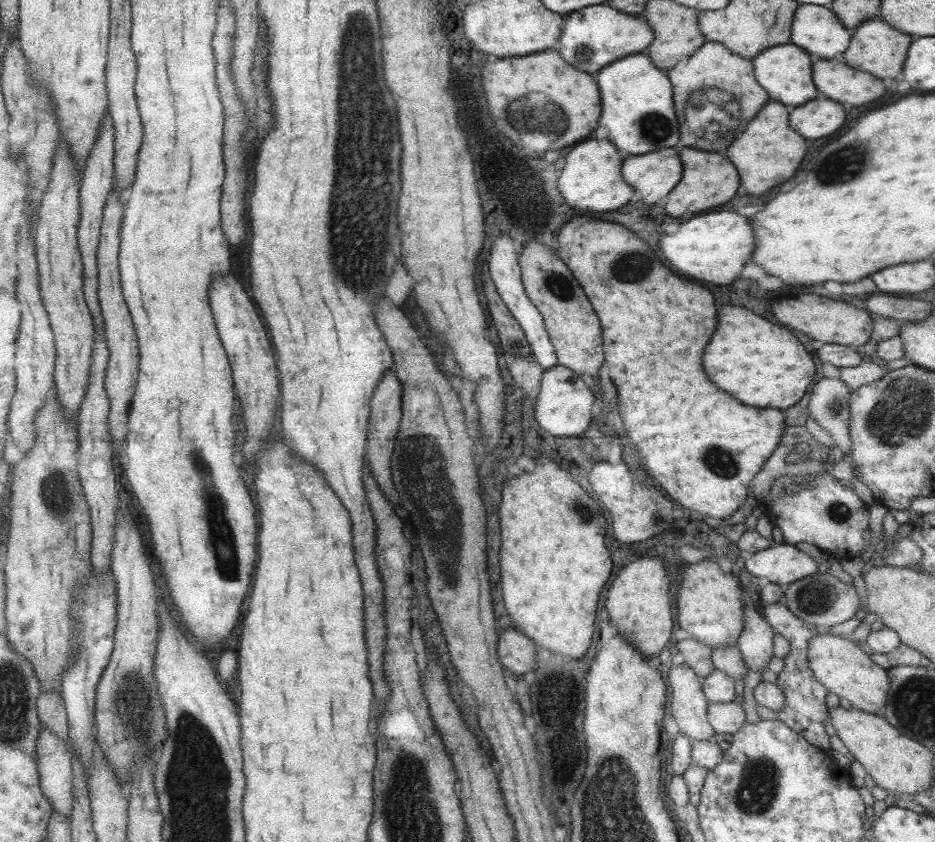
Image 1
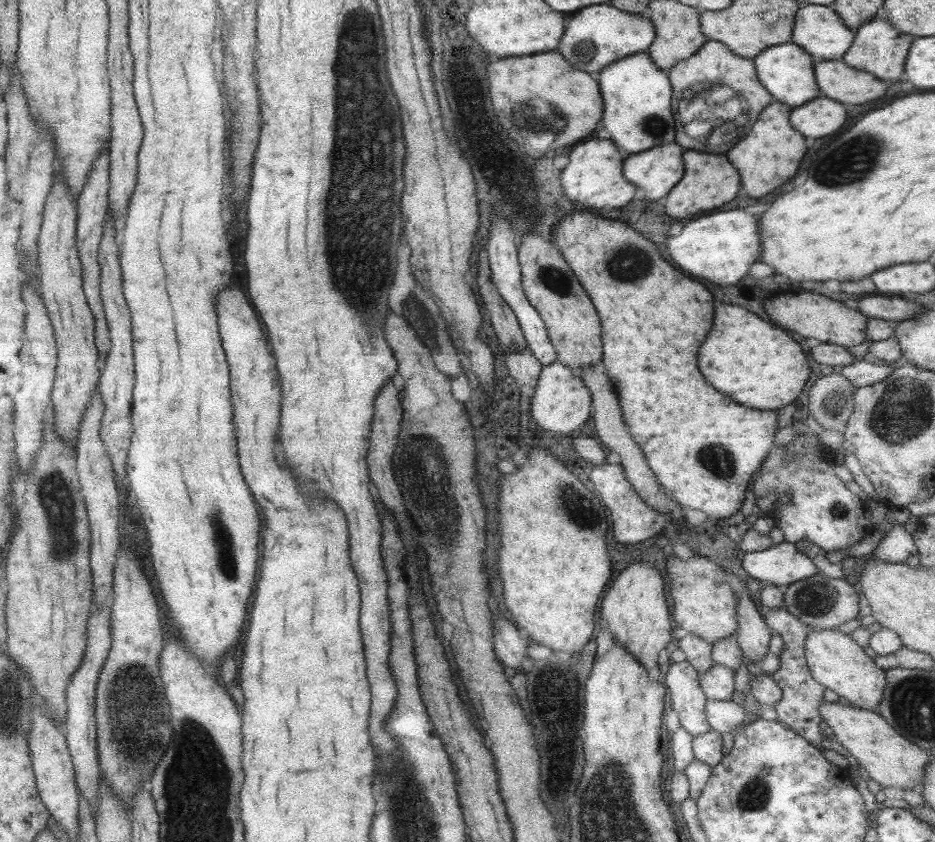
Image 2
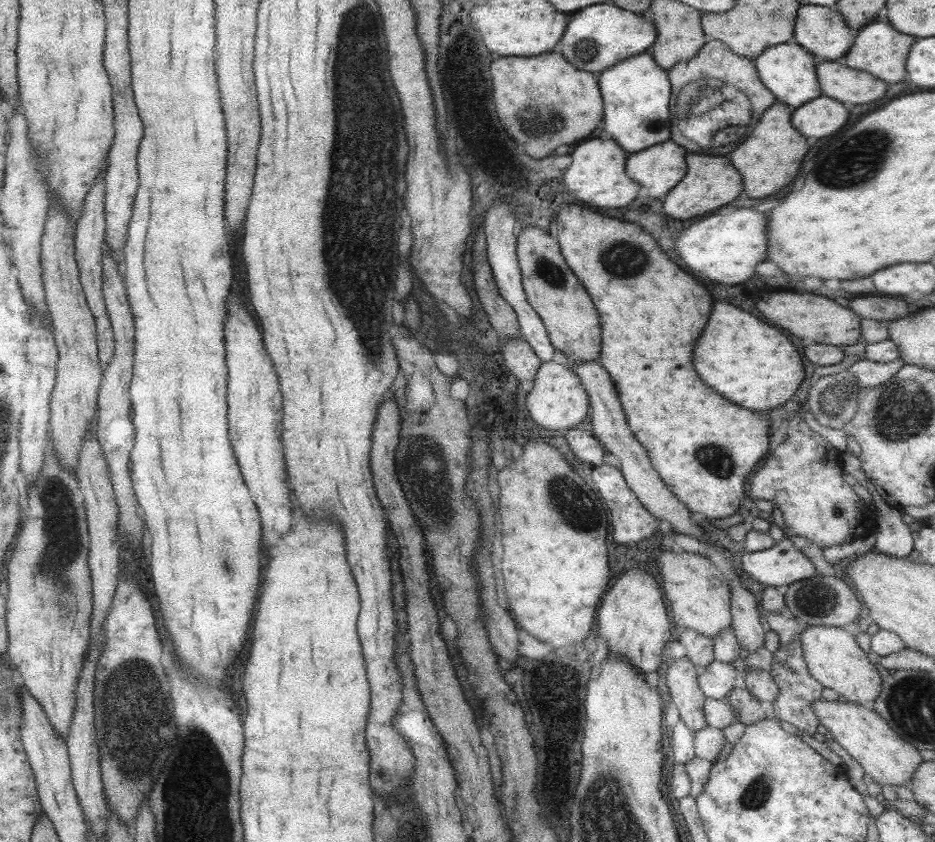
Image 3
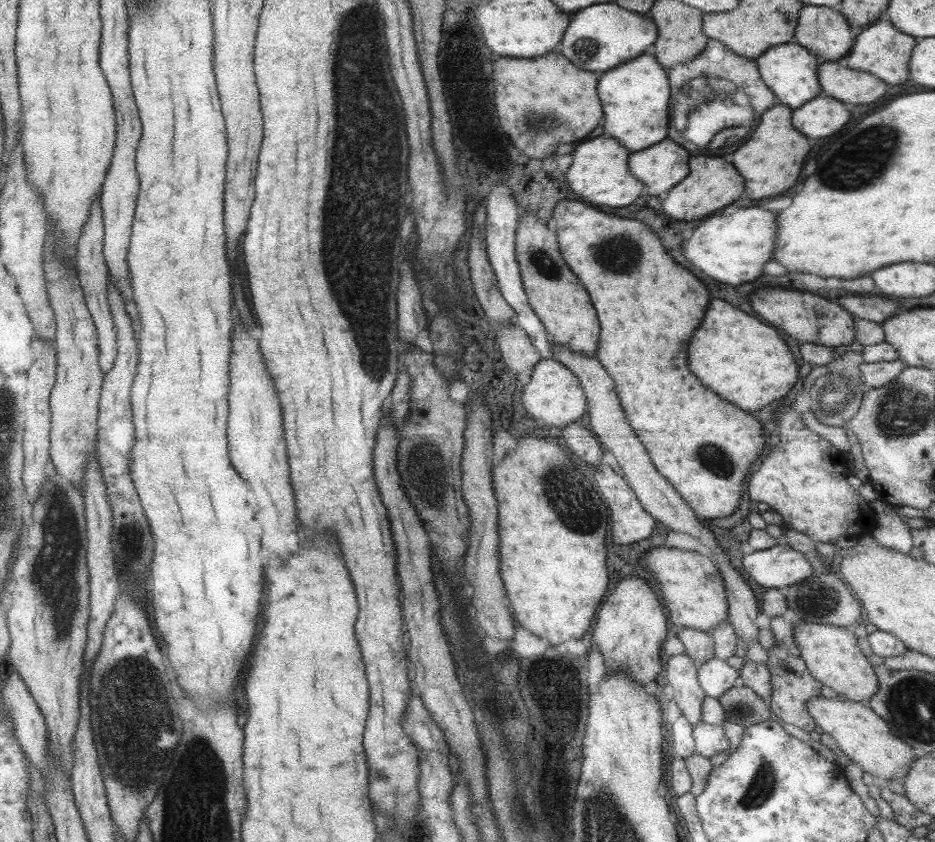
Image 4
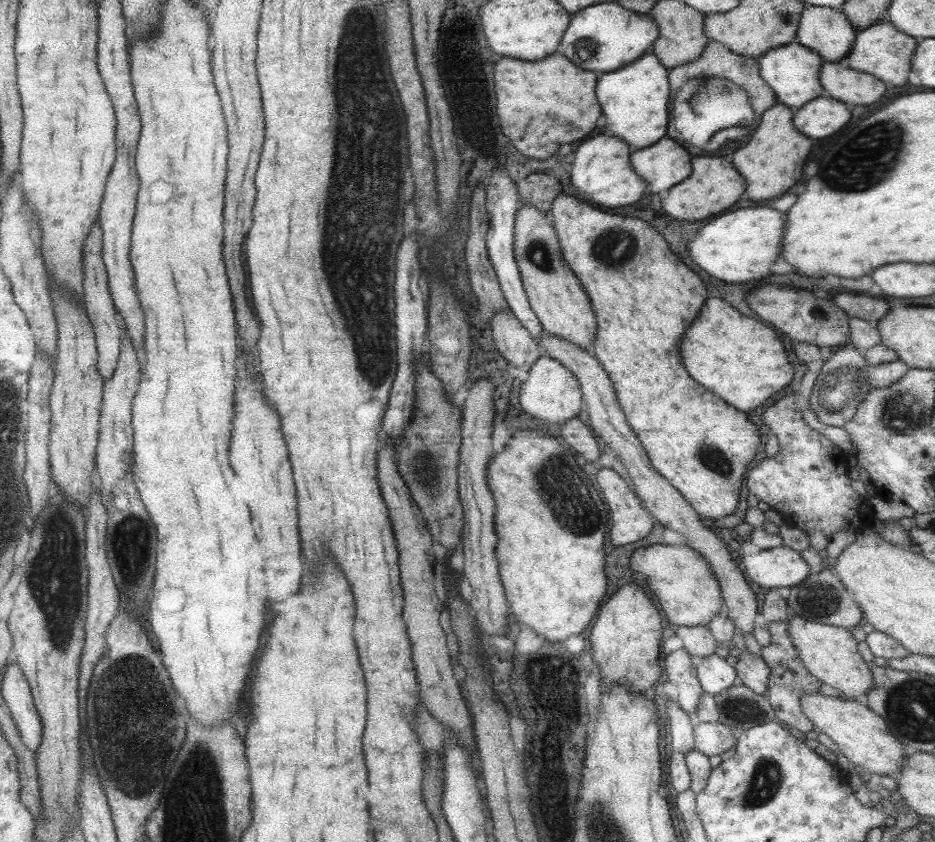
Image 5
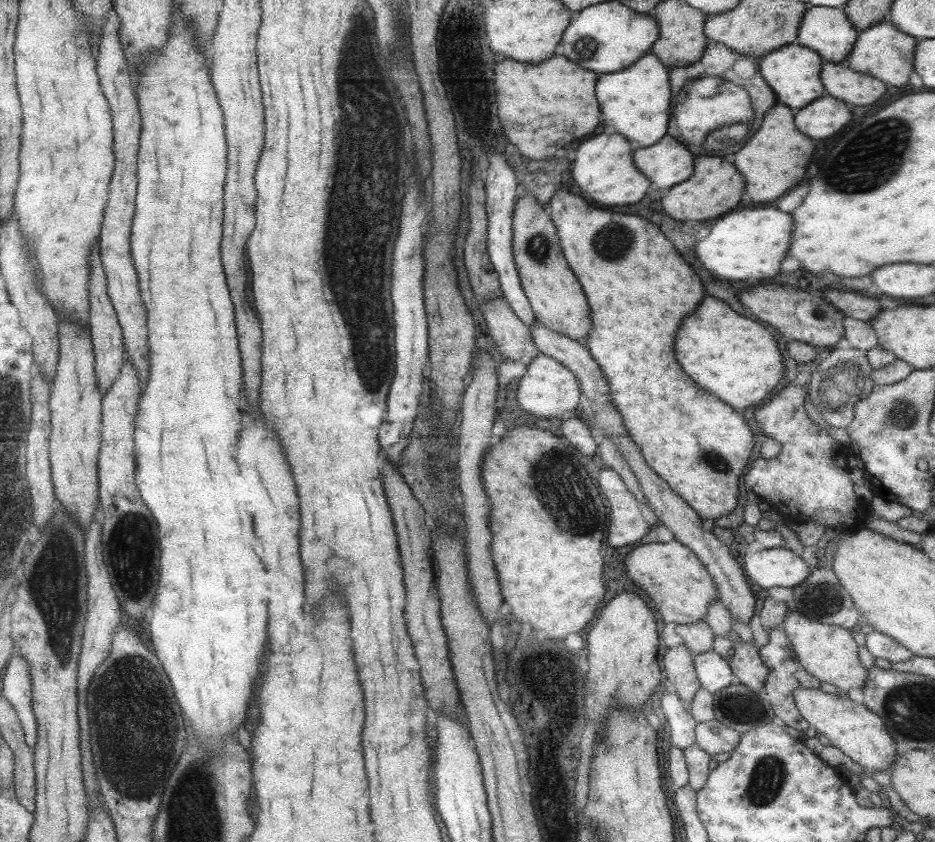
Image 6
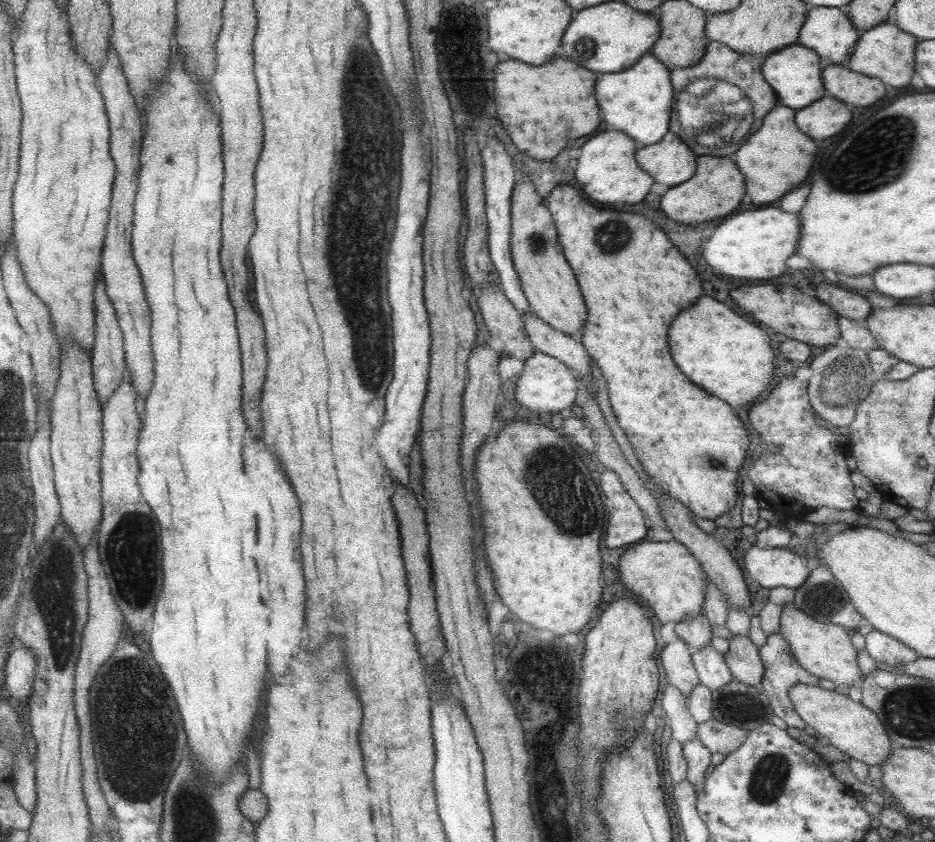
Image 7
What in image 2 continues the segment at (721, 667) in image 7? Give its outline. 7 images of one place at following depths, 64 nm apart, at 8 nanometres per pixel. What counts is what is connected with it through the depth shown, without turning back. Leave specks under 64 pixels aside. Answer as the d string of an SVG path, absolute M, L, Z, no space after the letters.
M713 664L707 672L698 673L698 683L707 699L729 701L734 691L734 672Z

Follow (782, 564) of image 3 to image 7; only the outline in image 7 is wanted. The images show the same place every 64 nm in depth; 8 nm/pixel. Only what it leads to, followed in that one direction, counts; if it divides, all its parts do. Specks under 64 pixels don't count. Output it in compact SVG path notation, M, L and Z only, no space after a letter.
M758 545L752 546L746 551L743 564L750 578L763 589L776 588L777 586L785 586L785 588L793 588L794 590L803 585L810 573L807 568L807 560L803 557L801 551L789 552L783 548L765 548Z

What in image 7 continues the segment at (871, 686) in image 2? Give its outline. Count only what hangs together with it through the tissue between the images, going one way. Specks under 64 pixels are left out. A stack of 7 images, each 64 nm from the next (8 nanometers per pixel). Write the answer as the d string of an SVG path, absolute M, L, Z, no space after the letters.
M792 602L781 605L779 626L779 633L788 642L791 655L807 673L843 686L851 686L852 682L863 675L857 667L858 652L852 645L846 628L833 623L817 622Z

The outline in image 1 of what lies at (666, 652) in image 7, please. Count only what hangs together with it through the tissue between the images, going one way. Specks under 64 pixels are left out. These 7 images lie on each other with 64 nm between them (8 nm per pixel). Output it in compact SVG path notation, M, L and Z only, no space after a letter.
M684 663L678 666L671 665L665 683L671 689L671 717L675 719L678 732L684 734L690 742L713 737L715 732L706 717L708 700L702 691L699 677L693 673L693 670L689 666L685 666Z

